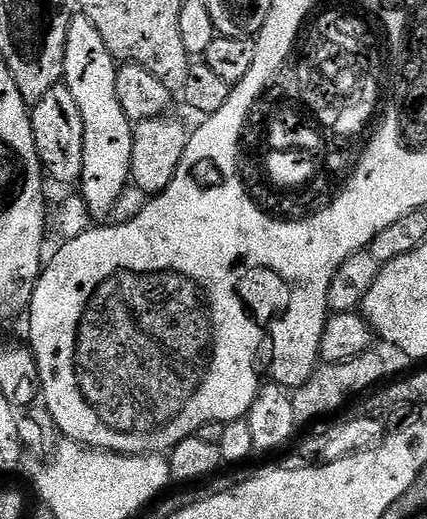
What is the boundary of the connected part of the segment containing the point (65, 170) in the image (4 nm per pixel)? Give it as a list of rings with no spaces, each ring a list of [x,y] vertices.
[[[64,83],[51,87],[31,109],[35,147],[50,182],[76,186],[83,171],[83,115]]]

